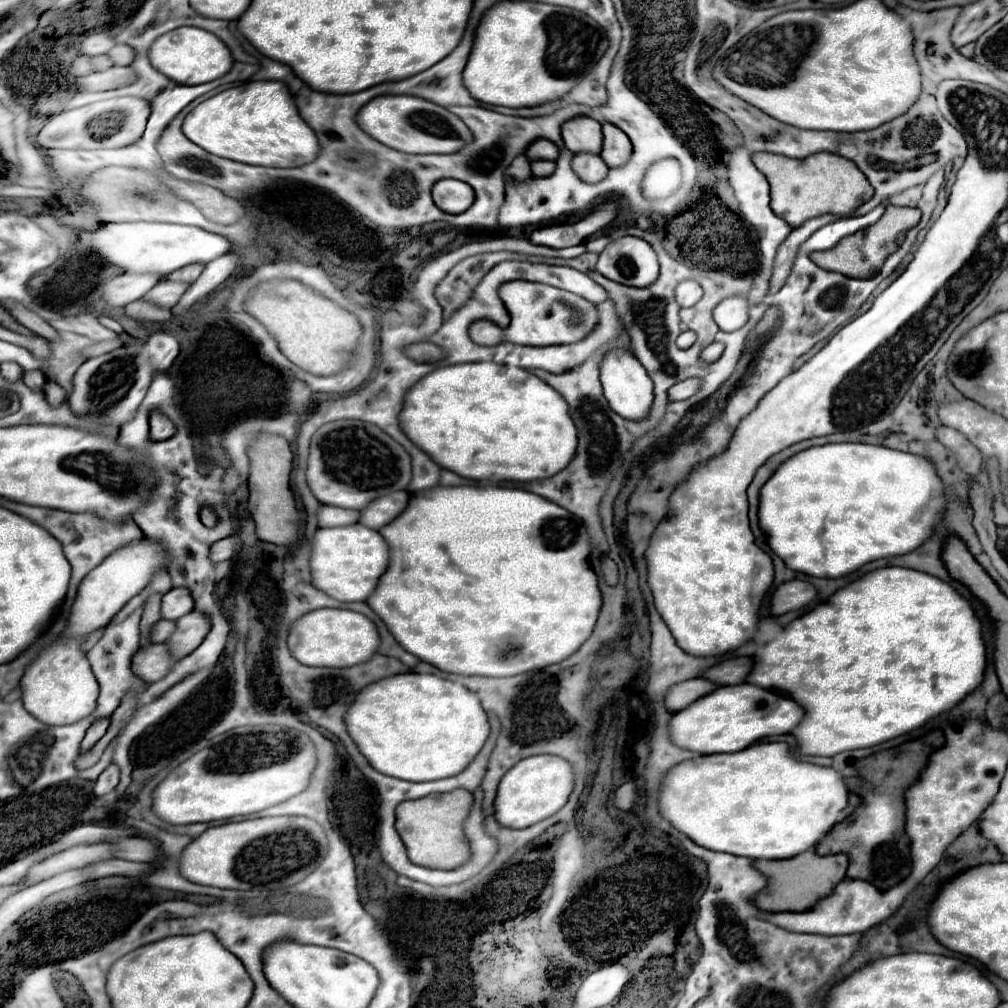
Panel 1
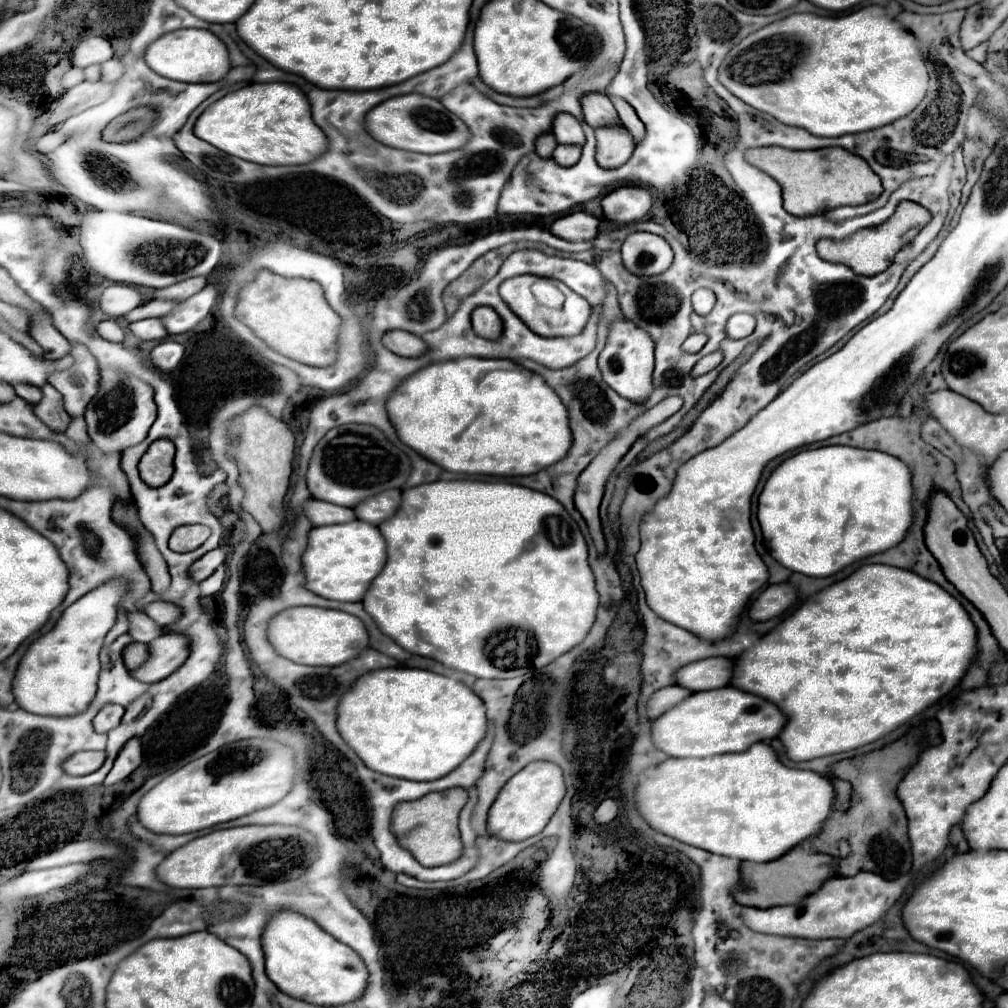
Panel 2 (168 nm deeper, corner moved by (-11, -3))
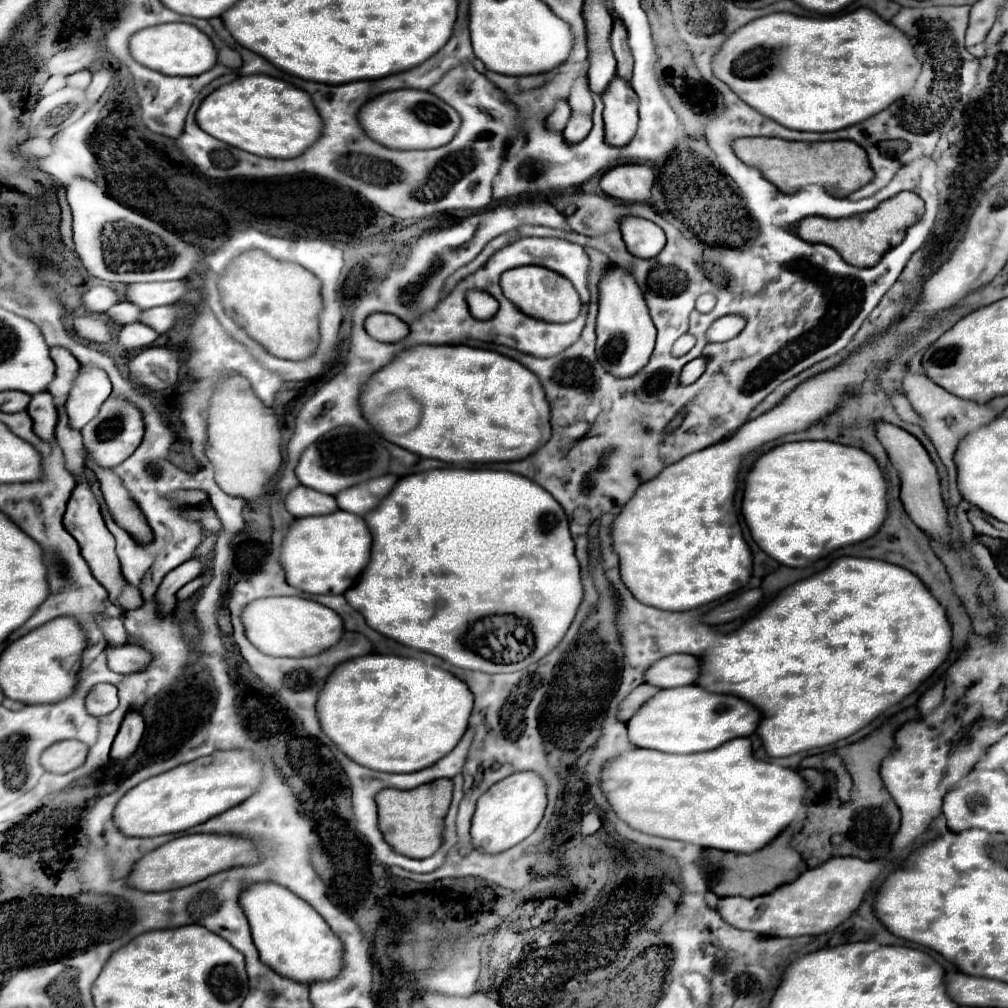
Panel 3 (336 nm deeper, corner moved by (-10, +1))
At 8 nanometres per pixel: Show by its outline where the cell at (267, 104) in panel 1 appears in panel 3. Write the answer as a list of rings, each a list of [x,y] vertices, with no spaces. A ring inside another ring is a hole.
[[[254,74],[240,76],[216,88],[196,112],[198,126],[230,146],[238,146],[256,156],[296,158],[308,150],[322,134],[322,120],[308,92],[280,78]]]

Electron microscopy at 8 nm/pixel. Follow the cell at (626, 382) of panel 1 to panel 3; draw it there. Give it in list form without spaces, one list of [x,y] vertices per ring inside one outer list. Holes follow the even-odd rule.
[[[612,268],[600,282],[600,310],[596,322],[596,356],[598,362],[616,378],[630,378],[648,364],[654,342],[656,342],[656,328],[648,314],[646,302],[634,278],[620,268]]]

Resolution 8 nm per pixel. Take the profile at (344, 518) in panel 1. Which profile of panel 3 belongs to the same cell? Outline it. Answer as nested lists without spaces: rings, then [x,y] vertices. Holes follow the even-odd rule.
[[[298,486],[294,488],[286,498],[284,504],[288,508],[290,514],[294,514],[296,518],[306,518],[306,516],[324,516],[324,514],[332,514],[334,510],[338,510],[338,504],[334,500],[334,496],[310,490],[306,486]]]

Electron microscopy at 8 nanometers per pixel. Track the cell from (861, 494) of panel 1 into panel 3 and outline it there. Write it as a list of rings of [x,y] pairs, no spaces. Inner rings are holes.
[[[788,442],[788,444],[782,444],[782,446],[776,446],[772,448],[770,452],[762,454],[758,458],[758,462],[754,464],[754,468],[750,470],[748,474],[748,480],[746,480],[746,490],[744,490],[744,500],[742,500],[742,514],[746,518],[746,524],[750,526],[750,532],[752,532],[752,538],[754,542],[768,554],[772,556],[776,562],[784,564],[784,566],[790,566],[790,568],[806,568],[814,562],[818,562],[820,558],[828,556],[832,550],[838,550],[838,548],[844,548],[848,544],[858,544],[858,542],[864,542],[868,538],[872,538],[874,534],[878,534],[878,530],[882,528],[884,520],[888,518],[888,482],[884,478],[884,472],[882,468],[878,466],[878,460],[868,454],[866,450],[862,448],[854,448],[854,446],[842,446],[838,442]]]

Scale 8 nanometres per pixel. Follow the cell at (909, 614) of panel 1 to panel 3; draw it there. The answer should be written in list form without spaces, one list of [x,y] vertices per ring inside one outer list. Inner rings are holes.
[[[842,556],[826,570],[784,588],[732,636],[710,646],[702,656],[698,686],[748,698],[758,706],[764,718],[756,732],[768,756],[784,758],[834,744],[862,730],[890,706],[916,692],[948,660],[950,652],[952,624],[946,608],[916,574],[882,560]]]

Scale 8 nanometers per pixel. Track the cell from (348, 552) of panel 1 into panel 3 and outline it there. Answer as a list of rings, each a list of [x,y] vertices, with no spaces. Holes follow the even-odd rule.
[[[334,512],[314,518],[296,518],[280,552],[286,582],[306,594],[344,594],[370,562],[372,534],[360,516]]]

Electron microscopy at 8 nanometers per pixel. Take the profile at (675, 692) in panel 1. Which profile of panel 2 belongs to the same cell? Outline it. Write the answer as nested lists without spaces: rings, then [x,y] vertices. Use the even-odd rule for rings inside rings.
[[[675,684],[673,686],[665,686],[663,690],[657,690],[647,700],[647,718],[649,720],[659,718],[663,712],[667,712],[669,708],[673,708],[677,702],[681,702],[689,694],[691,694],[691,690],[681,688],[681,686],[675,686]]]

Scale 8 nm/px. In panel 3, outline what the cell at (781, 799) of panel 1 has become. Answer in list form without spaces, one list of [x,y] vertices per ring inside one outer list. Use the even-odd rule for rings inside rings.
[[[734,738],[716,750],[686,756],[638,748],[632,754],[622,754],[622,758],[606,764],[602,770],[602,790],[618,818],[622,818],[628,826],[660,838],[742,854],[768,846],[798,816],[800,808],[803,808],[806,789],[804,778],[796,770],[756,760],[748,738]]]

